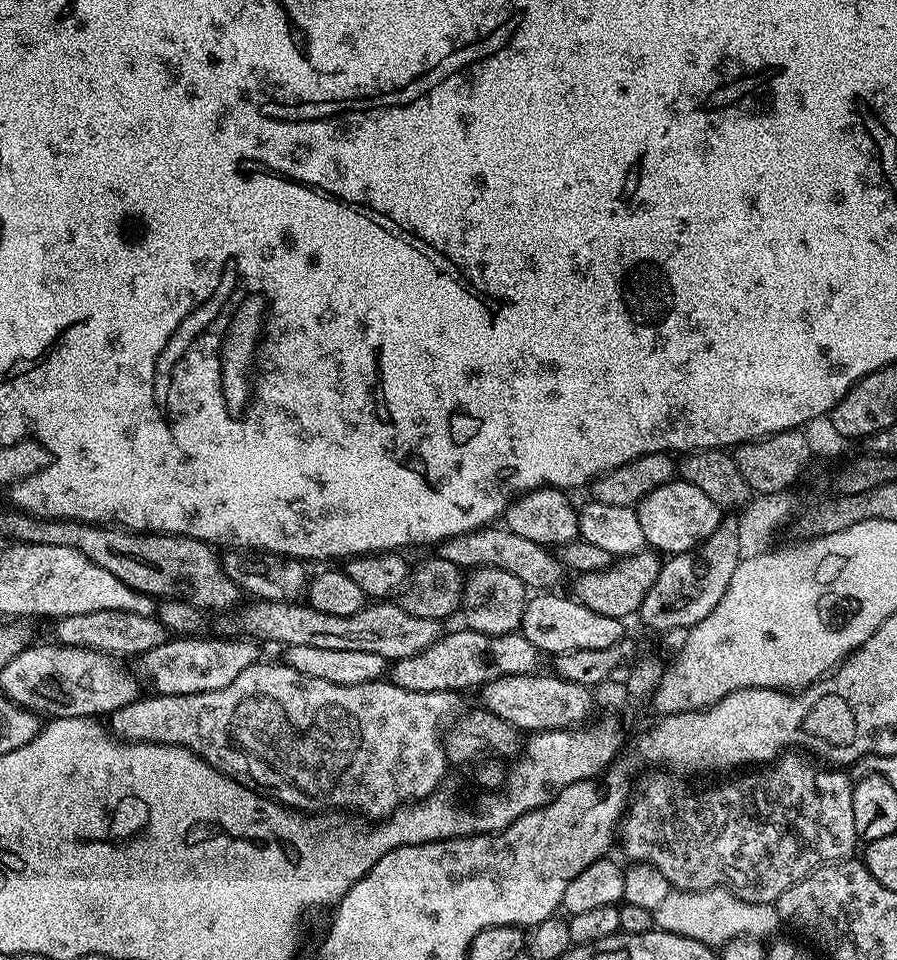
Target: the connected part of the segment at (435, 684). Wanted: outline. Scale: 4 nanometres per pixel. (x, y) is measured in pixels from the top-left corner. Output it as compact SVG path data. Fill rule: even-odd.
M463 631L452 632L449 636L447 633L443 638L435 640L425 652L395 661L390 668L391 683L402 686L402 690L463 693L464 688L476 690L503 676L527 676L535 673L536 663L542 660L542 653L519 631L506 636Z

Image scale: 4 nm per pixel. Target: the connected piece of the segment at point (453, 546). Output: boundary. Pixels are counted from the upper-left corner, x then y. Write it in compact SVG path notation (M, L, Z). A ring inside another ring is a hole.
M503 526L479 528L455 536L453 540L444 541L438 548L442 559L454 562L461 570L497 568L506 570L506 574L514 574L514 578L521 580L529 590L556 590L564 580L566 569L553 553L551 556L548 552L551 551L545 545L530 542L530 538L522 538L522 534L514 534Z

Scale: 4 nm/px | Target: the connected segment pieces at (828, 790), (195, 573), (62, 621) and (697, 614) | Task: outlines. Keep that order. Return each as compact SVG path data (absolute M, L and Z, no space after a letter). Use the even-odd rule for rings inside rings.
M789 750L786 752L781 752L779 756L776 757L775 760L771 761L770 766L760 766L757 767L755 770L748 770L745 776L736 776L733 780L724 780L721 784L712 784L709 788L691 788L690 785L684 784L680 785L678 781L671 780L676 779L673 778L671 775L668 774L660 774L664 776L652 776L649 778L648 781L645 782L644 785L640 788L640 793L633 795L631 799L629 799L628 807L624 810L624 815L618 825L618 848L620 844L620 848L622 851L625 852L626 855L629 856L629 861L635 862L637 865L640 866L647 866L652 868L661 876L662 878L666 878L666 882L669 886L673 889L680 889L684 892L688 891L704 891L710 890L711 888L728 888L729 891L734 893L738 898L745 900L747 903L758 903L758 904L773 904L775 905L776 899L782 895L785 890L787 890L790 886L794 886L801 880L802 878L806 878L813 870L816 868L822 867L823 864L834 864L838 860L843 860L845 858L851 857L853 855L852 852L856 848L858 848L858 837L856 831L854 830L854 794L852 793L852 786L853 781L851 779L848 780L848 776L846 773L847 771L844 770L837 770L835 767L832 766L821 766L819 763L814 762L813 757L811 755L805 754L803 751L800 750Z
M31 514L12 515L16 516L10 517L8 524L19 543L77 548L86 554L86 558L102 566L102 570L114 574L114 578L142 596L181 600L208 614L224 614L241 603L240 587L226 574L221 557L216 557L217 549L203 540L189 536L165 536L163 532L133 532L119 526L81 524L78 520L49 520Z
M100 610L94 614L74 614L61 616L55 621L59 643L71 648L89 648L95 652L105 652L108 656L139 658L144 653L162 646L166 639L166 629L155 615L139 616L136 612Z
M724 518L718 528L706 538L695 551L669 555L661 563L658 578L646 594L638 613L641 620L652 632L672 632L675 628L687 630L694 627L726 594L730 578L740 565L738 552L738 526L735 519Z

